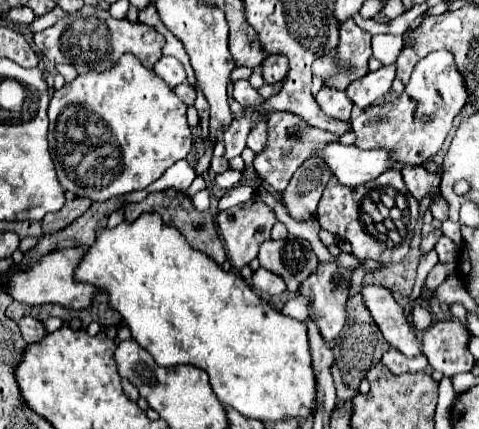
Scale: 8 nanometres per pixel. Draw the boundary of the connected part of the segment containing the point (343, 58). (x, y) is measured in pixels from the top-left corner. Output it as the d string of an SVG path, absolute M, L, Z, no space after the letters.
M351 18L341 24L341 40L335 50L335 58L341 66L339 74L325 78L323 86L345 90L353 80L369 72L367 64L371 58L371 34L361 30Z

